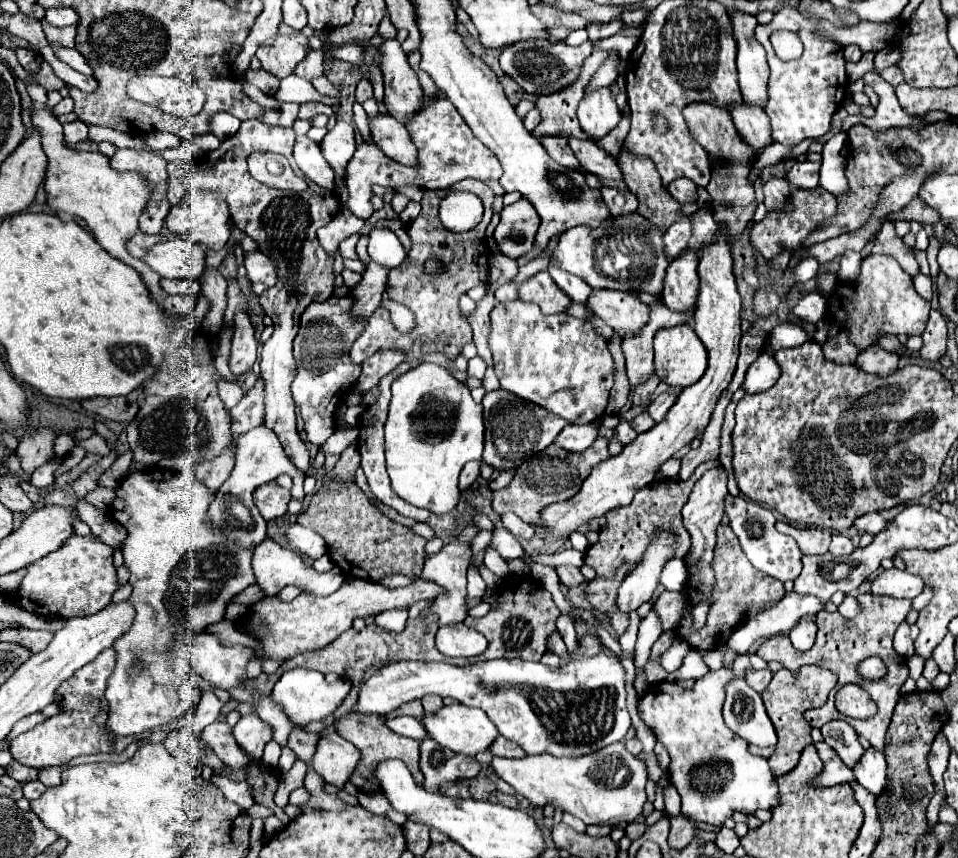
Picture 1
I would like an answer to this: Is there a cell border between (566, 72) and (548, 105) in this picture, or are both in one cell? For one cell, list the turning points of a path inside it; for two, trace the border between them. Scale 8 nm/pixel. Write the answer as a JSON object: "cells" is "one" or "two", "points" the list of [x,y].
{"cells":"two","points":[[534,98],[559,92],[563,87],[574,83],[575,79],[578,79],[583,63],[586,61],[586,58],[590,57],[593,49]]}

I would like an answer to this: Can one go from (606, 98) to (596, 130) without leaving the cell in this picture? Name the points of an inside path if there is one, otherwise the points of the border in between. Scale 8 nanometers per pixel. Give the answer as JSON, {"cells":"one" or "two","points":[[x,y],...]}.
{"cells":"one","points":[[606,115]]}

